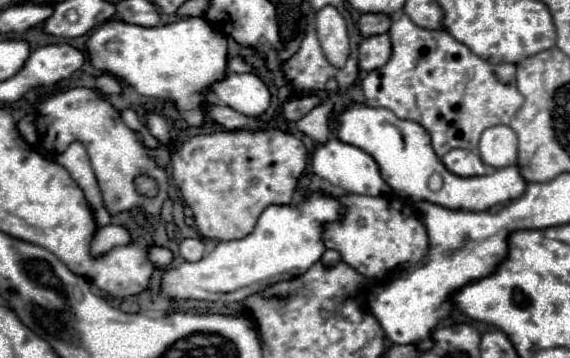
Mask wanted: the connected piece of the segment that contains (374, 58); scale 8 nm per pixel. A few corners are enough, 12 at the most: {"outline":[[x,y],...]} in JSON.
{"outline":[[389,35],[365,37],[359,67],[373,71],[391,57]]}

